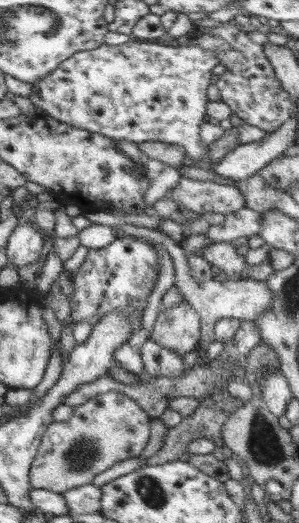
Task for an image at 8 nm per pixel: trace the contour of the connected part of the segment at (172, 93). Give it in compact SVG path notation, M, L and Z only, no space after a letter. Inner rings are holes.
M135 38L123 45L104 43L98 48L80 50L59 63L50 74L33 84L33 93L28 99L42 116L50 116L72 127L98 133L122 143L161 141L178 145L186 151L186 157L198 160L206 158L208 152L208 145L200 139L200 126L207 117L207 89L215 78L212 69L219 63L214 51L206 51L196 43L185 40L176 47Z

